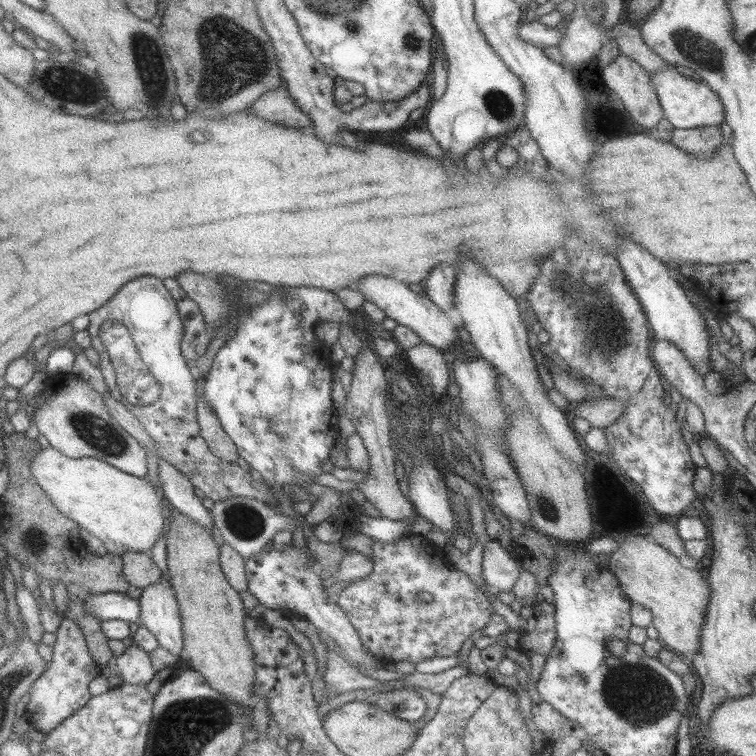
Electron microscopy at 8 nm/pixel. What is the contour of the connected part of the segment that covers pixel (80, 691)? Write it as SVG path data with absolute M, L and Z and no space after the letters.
M64 616L55 634L57 638L52 660L30 687L30 702L24 716L24 720L36 724L38 731L46 735L91 700L93 695L89 692L90 682L102 674L103 669L94 662L85 634L73 618Z

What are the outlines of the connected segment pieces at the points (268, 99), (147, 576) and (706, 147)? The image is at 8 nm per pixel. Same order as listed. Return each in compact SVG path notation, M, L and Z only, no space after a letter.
M285 86L261 94L249 110L258 118L269 120L272 124L281 124L288 128L303 128L311 126L311 120L295 105Z
M131 550L121 557L125 579L132 586L143 589L156 584L162 578L162 572L150 553Z
M719 126L675 128L669 141L696 156L710 156L718 145L725 143Z

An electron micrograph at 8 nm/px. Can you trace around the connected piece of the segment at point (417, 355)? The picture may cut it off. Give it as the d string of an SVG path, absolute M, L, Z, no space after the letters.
M426 343L418 344L408 350L408 359L410 364L418 368L421 376L430 378L433 384L432 390L436 390L438 394L445 392L452 378L450 370L447 369L450 362L444 360L442 349Z

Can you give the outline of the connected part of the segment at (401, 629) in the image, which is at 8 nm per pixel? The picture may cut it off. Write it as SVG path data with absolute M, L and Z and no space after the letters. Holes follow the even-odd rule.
M409 534L393 543L372 539L370 554L367 555L373 564L372 572L364 578L353 580L334 599L353 624L365 648L389 665L399 660L408 660L416 665L434 656L458 655L464 641L476 630L483 629L495 613L489 596L467 572L457 569L446 559L440 545L426 536ZM420 592L429 592L434 599L431 602L420 600Z

